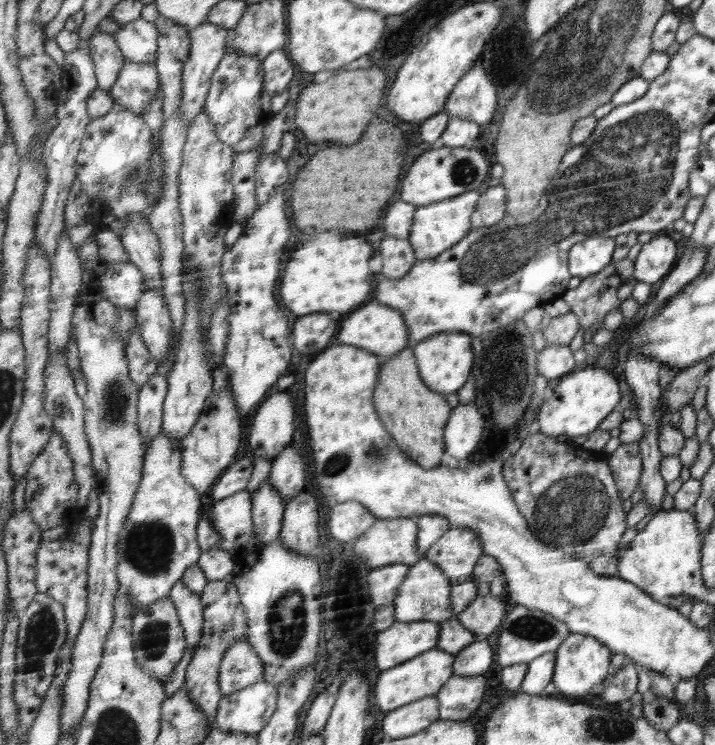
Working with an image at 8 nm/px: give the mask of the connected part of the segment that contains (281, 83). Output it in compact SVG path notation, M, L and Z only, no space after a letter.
M282 49L273 50L265 56L262 62L263 88L271 98L284 92L284 88L294 80L296 68Z

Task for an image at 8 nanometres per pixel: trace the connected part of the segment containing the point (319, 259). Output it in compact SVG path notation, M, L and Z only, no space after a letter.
M346 238L346 240L314 240L302 244L294 250L284 278L280 282L277 296L288 310L296 316L306 316L314 312L348 312L364 302L372 292L370 282L370 258L374 256L372 244L362 238Z

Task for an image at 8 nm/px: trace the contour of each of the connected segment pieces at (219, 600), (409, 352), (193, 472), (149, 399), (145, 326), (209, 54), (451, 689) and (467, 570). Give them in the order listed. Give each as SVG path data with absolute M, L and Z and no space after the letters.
M229 577L219 581L208 581L200 594L204 625L198 649L185 672L185 687L193 704L196 704L205 714L212 726L215 726L215 716L218 714L220 702L224 695L219 690L219 669L227 650L236 642L244 642L250 631L246 621L246 611L242 603L239 587Z
M412 344L395 357L384 359L372 401L378 419L400 450L425 470L441 465L446 450L446 427L454 411L448 406L444 394L433 391L423 382Z
M232 388L226 390L212 390L204 402L201 418L196 422L192 431L182 440L181 448L181 474L186 478L194 491L202 496L210 493L218 478L232 465L232 460L238 452L241 440L240 412L234 404Z
M155 373L139 390L137 423L145 448L163 431L163 402L169 388L167 376Z
M144 288L134 308L134 318L136 329L147 343L153 358L157 362L166 358L172 340L172 319L163 296L158 296L154 290Z
M205 22L203 25L189 32L191 34L191 54L183 70L183 104L180 106L180 113L183 114L184 121L188 123L188 126L192 124L194 117L198 116L200 109L205 107L205 100L207 99L212 82L211 77L215 74L219 62L228 53L228 31L228 29L223 29L216 24Z
M454 675L434 696L439 699L439 720L466 721L476 714L486 694L486 678Z
M460 527L451 528L425 552L425 558L442 568L451 585L471 581L483 555L483 541L476 530Z

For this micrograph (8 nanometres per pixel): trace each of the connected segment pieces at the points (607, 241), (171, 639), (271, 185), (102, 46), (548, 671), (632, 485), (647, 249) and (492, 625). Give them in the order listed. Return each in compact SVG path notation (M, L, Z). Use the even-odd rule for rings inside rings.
M598 235L588 237L570 251L567 260L570 276L580 279L600 272L602 268L612 262L612 253L616 250L613 238Z
M166 595L152 601L147 608L142 607L132 617L132 640L134 642L135 658L145 671L156 675L160 682L166 682L174 665L180 661L187 647L184 640L184 629L180 627L180 619L172 597Z
M276 152L263 156L260 164L256 165L255 189L258 205L268 201L270 195L274 195L274 188L284 184L288 180L288 168L286 160L278 158Z
M100 28L90 36L90 55L94 63L97 88L109 92L127 59L120 52L115 38Z
M545 652L532 662L528 662L528 670L521 684L520 690L528 694L543 694L544 688L554 678L556 653Z
M622 443L609 458L621 498L628 500L638 488L638 480L642 480L640 472L643 472L643 458L640 458L639 446Z
M672 234L654 236L650 242L642 245L642 250L634 260L634 278L650 285L666 278L676 262L676 252L678 246L672 240Z
M492 594L478 595L456 615L464 628L480 638L485 638L494 630L498 630L498 626L503 624L503 618L506 616L506 606Z

